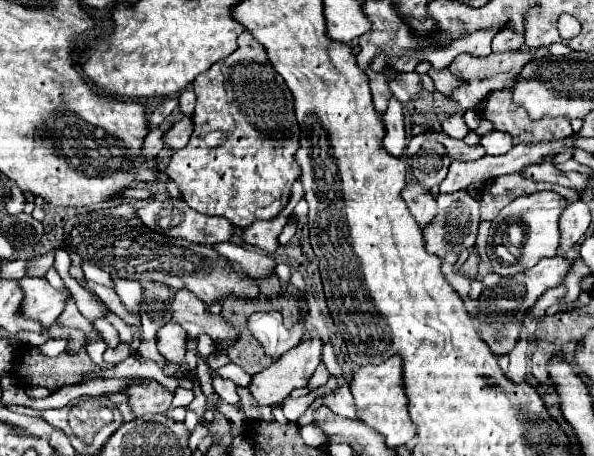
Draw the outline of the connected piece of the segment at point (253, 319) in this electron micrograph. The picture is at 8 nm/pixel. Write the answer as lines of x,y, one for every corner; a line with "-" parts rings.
255,312
245,322
247,330
263,344
265,354
273,360
279,360
287,350
297,346
303,338
303,326
297,324
295,328
283,328
281,320
271,320
269,312

